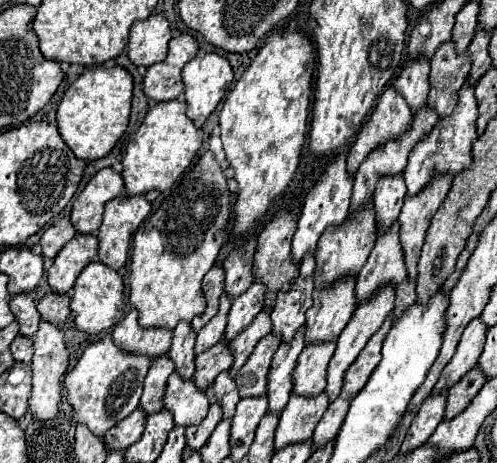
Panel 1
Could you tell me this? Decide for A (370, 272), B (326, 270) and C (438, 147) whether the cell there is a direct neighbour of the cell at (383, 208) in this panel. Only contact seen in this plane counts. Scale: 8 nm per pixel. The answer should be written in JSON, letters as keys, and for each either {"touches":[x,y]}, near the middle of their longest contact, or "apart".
{"A":{"touches":[388,227]},"B":{"touches":[375,215]},"C":{"touches":[405,184]}}

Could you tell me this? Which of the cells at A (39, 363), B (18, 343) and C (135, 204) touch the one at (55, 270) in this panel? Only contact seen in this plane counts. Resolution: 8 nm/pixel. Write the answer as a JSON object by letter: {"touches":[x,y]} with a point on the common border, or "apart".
{"A":"apart","B":"apart","C":{"touches":[98,246]}}

